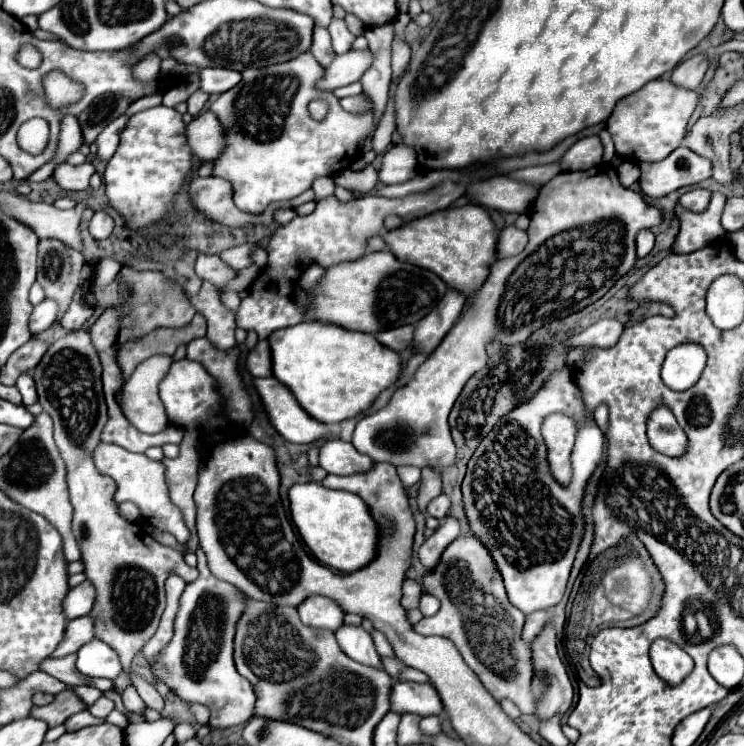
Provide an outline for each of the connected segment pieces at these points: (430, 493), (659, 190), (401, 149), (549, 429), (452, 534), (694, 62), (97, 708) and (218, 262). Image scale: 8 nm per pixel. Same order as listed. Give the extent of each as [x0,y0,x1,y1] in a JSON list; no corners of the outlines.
[[419,469,441,511],[639,147,711,199],[379,145,419,185],[543,413,577,483],[419,517,459,571],[671,53,709,89],[91,695,115,719],[195,255,237,289]]

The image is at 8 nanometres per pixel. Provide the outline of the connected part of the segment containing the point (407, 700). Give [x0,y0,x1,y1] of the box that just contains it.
[391,683,441,717]

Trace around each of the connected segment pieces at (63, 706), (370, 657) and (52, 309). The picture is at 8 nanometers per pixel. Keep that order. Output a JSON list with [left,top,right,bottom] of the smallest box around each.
[[31,691,85,727],[335,625,381,669],[29,301,57,335]]

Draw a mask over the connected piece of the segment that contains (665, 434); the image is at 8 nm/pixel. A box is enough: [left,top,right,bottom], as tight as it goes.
[647,405,687,457]

